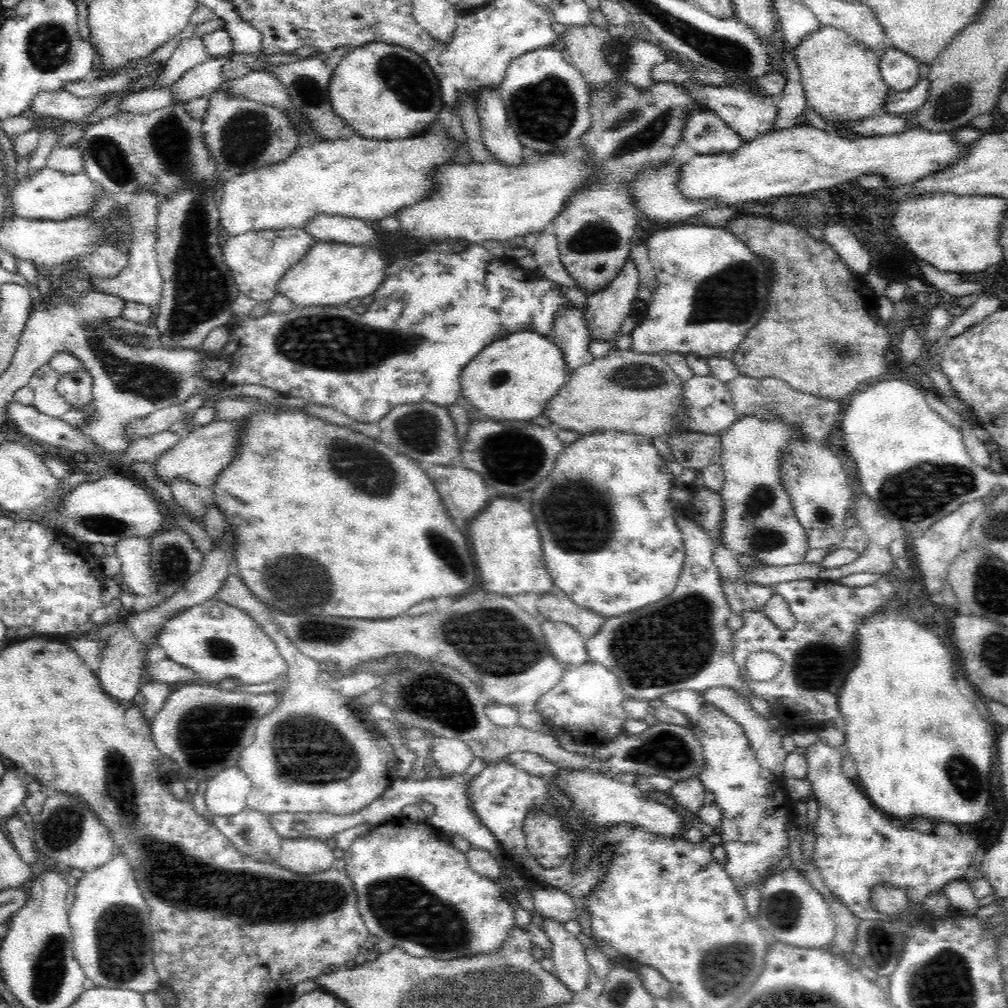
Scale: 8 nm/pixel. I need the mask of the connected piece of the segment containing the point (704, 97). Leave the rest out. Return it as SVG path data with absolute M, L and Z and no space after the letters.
M690 82L683 83L682 87L689 92L696 104L701 108L714 111L746 143L758 138L762 133L770 131L774 122L776 122L778 114L778 105L776 104L780 100L779 95L756 95L756 93L748 93L748 91L732 88L731 86L697 86L696 84L690 84Z

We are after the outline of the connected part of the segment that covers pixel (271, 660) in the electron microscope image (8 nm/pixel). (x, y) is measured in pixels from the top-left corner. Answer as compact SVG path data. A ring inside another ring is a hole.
M218 598L189 606L167 618L163 624L155 642L164 650L166 658L192 669L201 682L215 685L226 679L236 679L240 684L262 684L287 675L286 661L260 625L243 610ZM212 606L222 610L219 618L210 616Z

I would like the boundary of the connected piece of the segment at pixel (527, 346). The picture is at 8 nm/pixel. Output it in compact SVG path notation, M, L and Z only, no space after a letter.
M532 330L513 332L485 346L461 372L461 393L475 411L480 411L490 420L531 420L542 414L543 408L559 393L567 382L568 371L562 349L548 336Z

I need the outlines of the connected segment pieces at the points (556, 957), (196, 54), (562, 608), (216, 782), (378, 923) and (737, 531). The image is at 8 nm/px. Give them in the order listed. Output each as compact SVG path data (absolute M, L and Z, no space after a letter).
M544 918L542 929L552 943L551 959L554 961L556 977L572 993L578 994L587 987L591 967L585 955L584 945L576 935L564 927L564 922Z
M196 36L180 40L173 47L173 51L171 58L164 64L162 76L158 78L158 82L154 82L152 89L175 84L182 76L185 76L188 70L209 58L203 40Z
M558 588L543 593L537 601L537 609L548 621L565 622L572 626L585 640L595 636L608 620L604 615L578 606Z
M228 767L220 770L208 781L205 791L205 803L211 814L234 816L244 811L251 791L251 780L240 767Z
M398 816L381 825L375 825L366 835L356 838L345 850L343 859L345 860L345 871L348 873L350 879L352 879L352 883L354 883L354 890L358 897L358 908L365 920L369 934L374 934L380 940L390 942L394 947L403 948L412 956L430 956L438 960L452 960L452 958L472 956L478 953L496 952L508 940L510 928L517 926L514 907L508 903L504 890L498 887L498 882L492 881L484 875L480 875L480 873L476 873L470 867L467 855L452 845L450 836L444 834L444 831L439 831L432 825L427 825L423 821L413 822L408 817Z
M738 416L738 420L726 428L721 434L720 465L724 473L722 507L724 507L724 524L722 524L721 545L732 550L734 555L748 555L766 566L790 566L804 564L808 530L804 529L794 513L792 499L788 497L783 487L779 462L783 450L794 441L808 441L809 439L797 426L790 426L781 418L762 420L755 416Z

